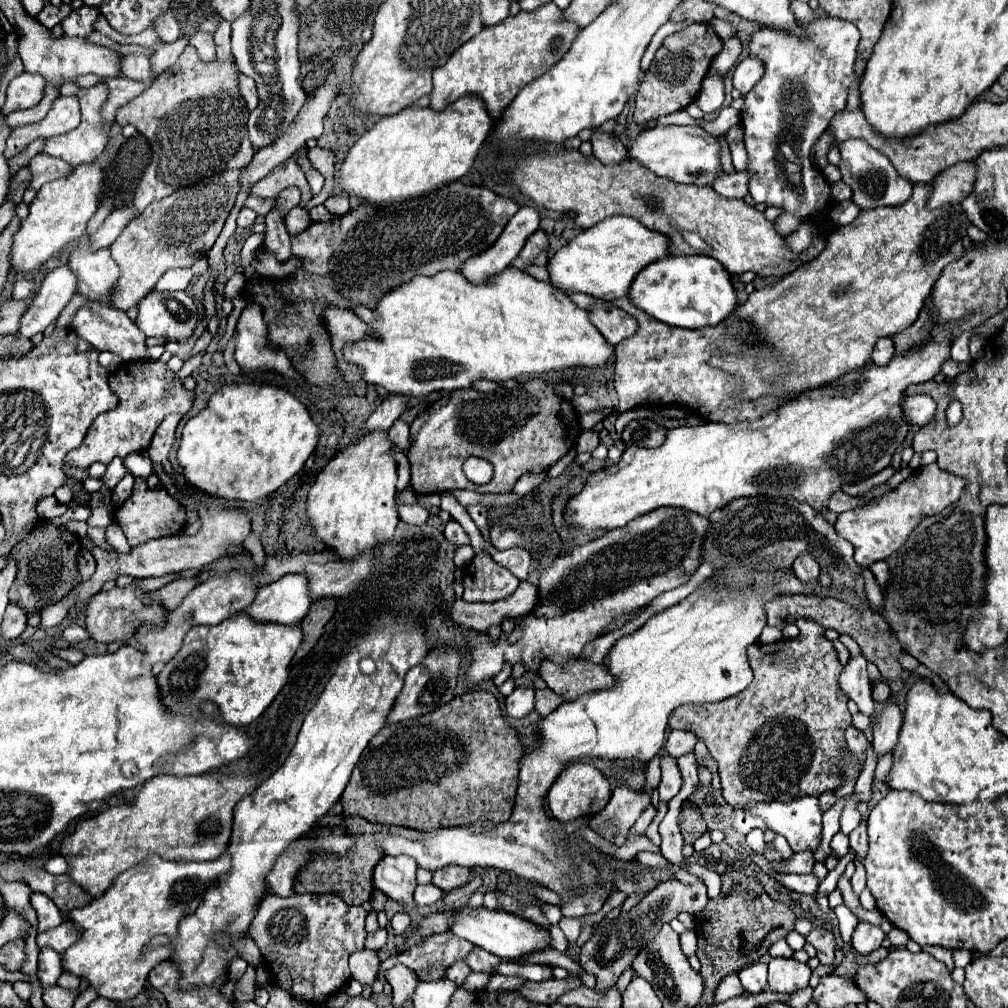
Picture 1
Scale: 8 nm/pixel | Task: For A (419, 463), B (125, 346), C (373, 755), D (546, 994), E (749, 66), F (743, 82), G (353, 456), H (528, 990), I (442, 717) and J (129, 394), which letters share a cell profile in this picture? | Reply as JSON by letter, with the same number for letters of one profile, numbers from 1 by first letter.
{"A":1,"B":2,"C":3,"D":4,"E":5,"F":5,"G":6,"H":4,"I":3,"J":7}

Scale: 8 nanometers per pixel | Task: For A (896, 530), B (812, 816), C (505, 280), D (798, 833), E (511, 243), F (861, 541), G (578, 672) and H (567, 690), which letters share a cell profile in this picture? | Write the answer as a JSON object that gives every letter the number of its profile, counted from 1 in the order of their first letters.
{"A":1,"B":2,"C":3,"D":2,"E":4,"F":1,"G":5,"H":5}

